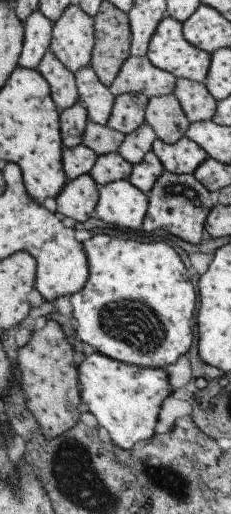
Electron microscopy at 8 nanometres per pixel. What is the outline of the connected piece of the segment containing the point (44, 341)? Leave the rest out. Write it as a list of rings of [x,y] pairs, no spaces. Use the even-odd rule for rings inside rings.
[[[52,319],[41,330],[33,330],[32,338],[18,351],[20,375],[17,380],[25,392],[27,407],[41,426],[47,439],[60,436],[76,426],[80,420],[79,404],[82,402],[78,378],[76,351],[68,342],[60,324]]]

